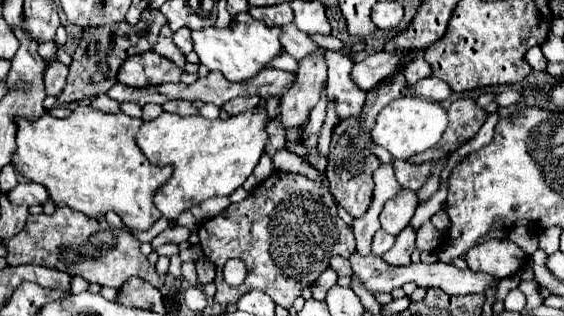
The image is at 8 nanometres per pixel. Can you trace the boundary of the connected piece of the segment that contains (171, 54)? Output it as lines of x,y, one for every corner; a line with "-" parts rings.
163,26
159,30
159,38
157,38
157,44
153,46
153,52
159,54
159,56
163,56
163,58
167,58
167,60
171,60
171,62
175,62
179,68
183,68
185,66
185,56
173,44
173,38
171,36
173,36
173,32
167,30
167,26

